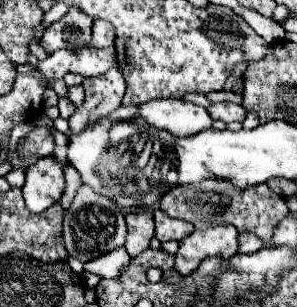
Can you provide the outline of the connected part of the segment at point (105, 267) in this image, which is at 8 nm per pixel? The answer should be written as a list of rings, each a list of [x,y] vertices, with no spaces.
[[[121,247],[121,249],[115,249],[111,253],[103,255],[103,257],[93,259],[91,263],[85,263],[85,271],[111,279],[111,277],[117,277],[129,265],[129,261],[131,261],[129,253]]]

